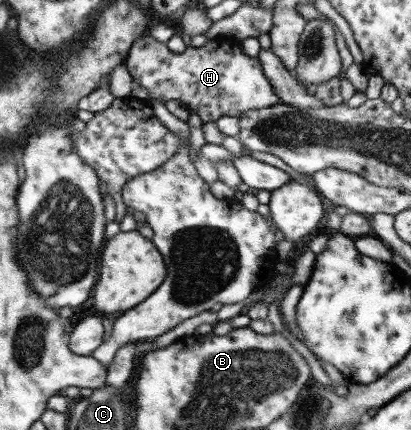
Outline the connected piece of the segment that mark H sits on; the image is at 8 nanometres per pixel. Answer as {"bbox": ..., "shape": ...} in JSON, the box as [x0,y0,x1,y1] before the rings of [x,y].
{"bbox":[125,35,280,122],"shape":[[[147,35],[138,39],[130,49],[125,66],[132,74],[134,82],[147,89],[149,101],[178,100],[189,111],[198,113],[203,122],[217,122],[223,116],[242,116],[249,110],[268,108],[280,103],[270,81],[262,74],[261,63],[258,57],[248,56],[243,50],[241,41],[232,39],[229,42],[208,41],[201,47],[188,46],[186,52],[176,54],[170,50],[167,43],[156,40]]]}

